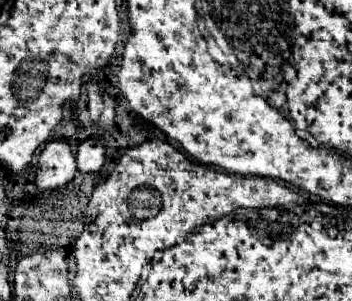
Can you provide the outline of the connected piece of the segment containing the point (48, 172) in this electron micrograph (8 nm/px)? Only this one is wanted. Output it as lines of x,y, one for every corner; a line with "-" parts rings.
67,139
49,141
39,155
35,185
39,191
63,187
73,179
75,171
75,155
71,153

